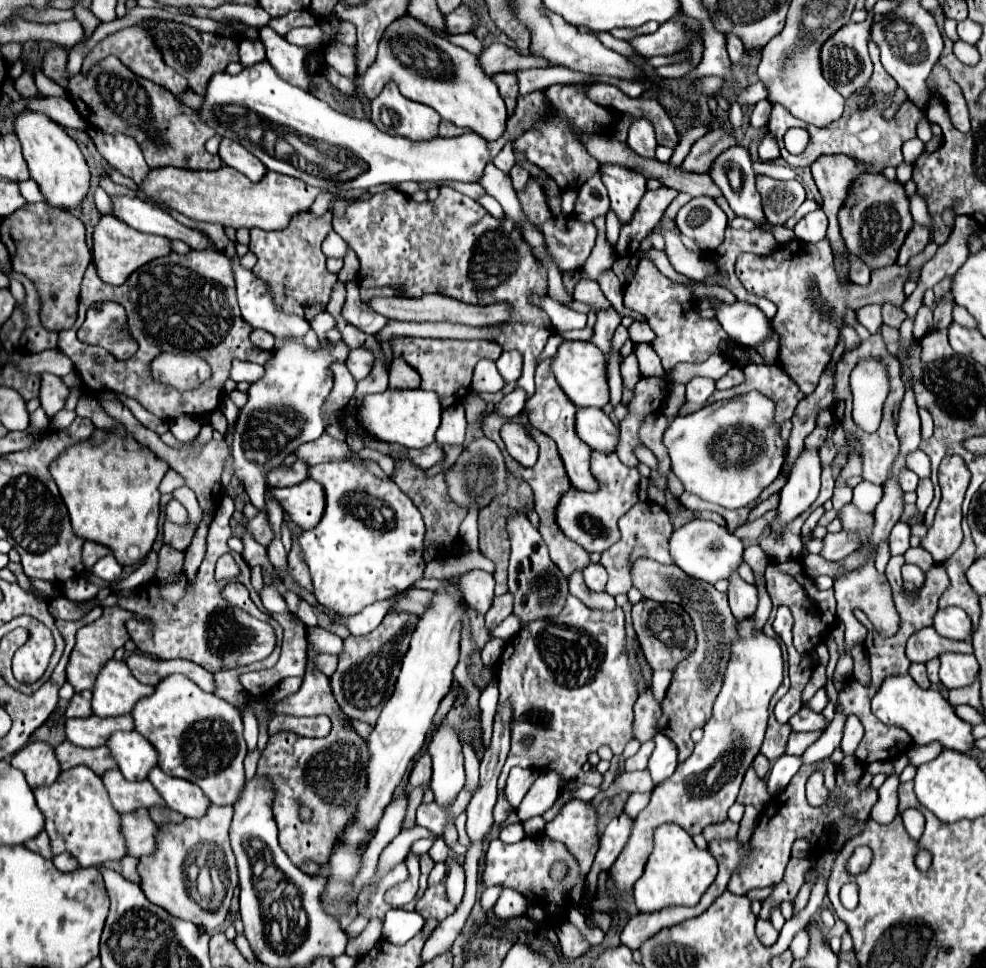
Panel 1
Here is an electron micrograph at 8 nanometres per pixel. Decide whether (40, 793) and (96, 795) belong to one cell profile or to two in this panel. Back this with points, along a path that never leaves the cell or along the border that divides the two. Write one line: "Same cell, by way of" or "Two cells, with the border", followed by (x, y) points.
Same cell, by way of (59, 805), (73, 802), (94, 805)

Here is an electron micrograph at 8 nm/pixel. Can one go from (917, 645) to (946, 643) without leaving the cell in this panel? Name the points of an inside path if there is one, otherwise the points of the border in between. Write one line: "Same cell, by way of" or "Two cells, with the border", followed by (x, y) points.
Same cell, by way of (932, 647)

